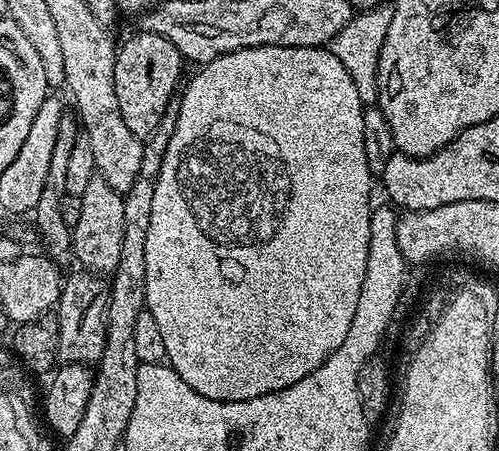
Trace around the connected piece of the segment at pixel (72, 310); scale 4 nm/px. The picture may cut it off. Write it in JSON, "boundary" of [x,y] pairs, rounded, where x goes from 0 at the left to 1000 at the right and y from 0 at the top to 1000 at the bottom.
{"boundary":[[[154,601],[124,625],[124,652],[116,659],[116,800],[144,809],[178,812],[204,792],[212,758],[212,683],[220,670],[220,643],[202,612],[178,601]]]}

